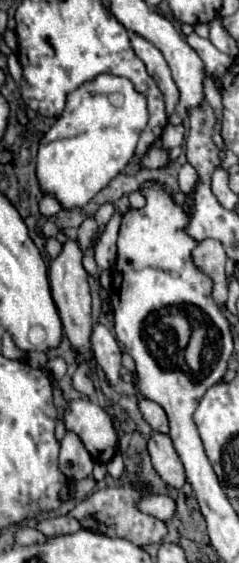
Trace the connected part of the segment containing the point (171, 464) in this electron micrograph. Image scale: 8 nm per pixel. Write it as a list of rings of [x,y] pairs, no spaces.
[[[154,432],[152,438],[148,440],[148,454],[152,458],[152,466],[154,470],[160,474],[160,478],[176,488],[176,490],[182,490],[184,482],[186,482],[186,476],[184,476],[184,466],[172,446],[172,440],[170,436],[166,434],[160,434],[160,432]]]

